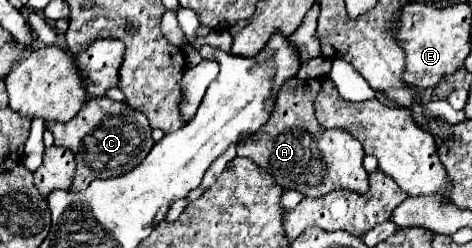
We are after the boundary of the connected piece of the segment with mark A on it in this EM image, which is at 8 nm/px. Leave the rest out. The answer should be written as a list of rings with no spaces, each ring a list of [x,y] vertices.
[[[298,77],[290,79],[286,83],[286,87],[282,87],[282,91],[278,93],[272,117],[266,123],[266,127],[262,127],[258,133],[254,133],[246,141],[238,143],[238,155],[252,159],[264,171],[272,173],[274,181],[280,187],[284,187],[284,189],[296,189],[302,195],[322,197],[328,191],[336,191],[336,189],[350,189],[350,191],[356,191],[356,193],[364,193],[370,187],[368,185],[368,173],[366,173],[366,169],[362,165],[364,149],[348,133],[344,133],[340,129],[322,129],[318,125],[312,103],[314,103],[314,97],[318,95],[320,89],[322,89],[320,79],[298,79]]]

